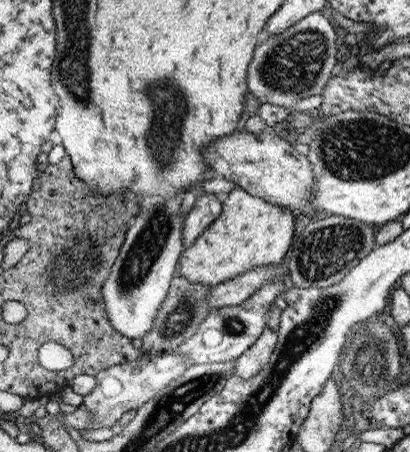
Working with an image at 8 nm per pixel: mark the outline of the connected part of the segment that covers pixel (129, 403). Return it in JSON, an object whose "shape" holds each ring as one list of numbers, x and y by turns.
{"shape":[[160,353,154,357,142,354,134,361,109,367,96,373,96,387,90,395,84,397,83,407,88,414,92,414,88,426,84,431,94,429,110,429,124,413,138,410,146,401,157,395,161,389,188,369,186,357,180,353]]}

